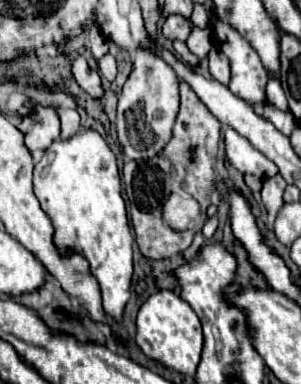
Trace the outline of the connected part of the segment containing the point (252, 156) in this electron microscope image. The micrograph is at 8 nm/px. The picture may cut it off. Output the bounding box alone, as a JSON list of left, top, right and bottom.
[224,127,276,179]

